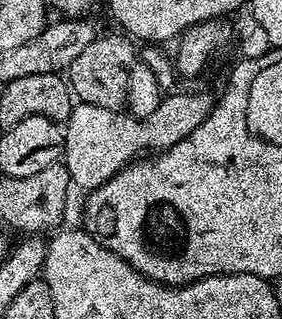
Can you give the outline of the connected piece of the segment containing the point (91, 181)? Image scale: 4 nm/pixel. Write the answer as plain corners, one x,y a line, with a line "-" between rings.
203,91
173,94
164,96
157,109
145,119
138,119
127,111
76,102
63,129
63,162
72,184
82,191
96,189
142,154
139,152
147,148
162,151
175,146
208,118
216,102
213,93

